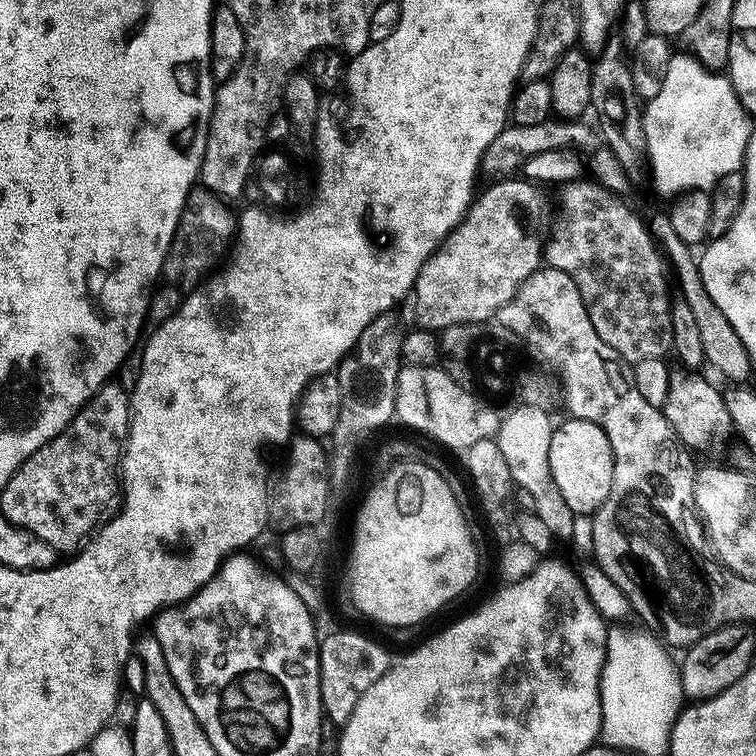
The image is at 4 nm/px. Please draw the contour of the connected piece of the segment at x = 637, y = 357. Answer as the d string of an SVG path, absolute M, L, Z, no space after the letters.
M581 178L578 180L572 180L568 183L565 183L563 187L561 187L559 190L560 192L560 209L556 212L556 221L552 224L552 237L549 238L549 240L546 240L546 243L543 245L542 248L542 256L543 259L546 261L547 267L550 268L557 268L558 270L562 270L566 274L570 274L570 278L574 278L574 282L578 286L578 290L582 294L582 298L584 299L584 305L586 306L586 310L590 314L590 322L594 322L594 330L598 330L598 338L602 338L602 342L606 342L606 346L610 346L610 350L614 350L621 356L622 359L627 360L629 364L634 365L638 362L642 362L642 358L664 358L669 355L673 351L672 346L672 328L671 328L671 308L672 308L672 301L670 299L670 289L668 290L668 278L670 282L670 276L668 273L668 276L666 273L664 273L664 268L662 265L660 265L660 256L662 257L661 249L658 247L657 241L654 239L651 232L648 231L648 225L645 223L645 221L642 219L640 220L640 216L638 213L635 212L634 209L631 208L630 205L627 204L626 201L624 201L625 197L621 195L621 193L618 192L612 192L609 188L603 188L601 184L596 183L595 180L591 178Z

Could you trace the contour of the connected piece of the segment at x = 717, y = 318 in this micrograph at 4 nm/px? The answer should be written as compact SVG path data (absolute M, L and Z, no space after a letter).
M683 244L680 250L669 250L667 255L676 266L675 281L677 278L680 282L680 292L685 296L686 302L690 304L691 313L694 314L695 323L698 325L699 341L702 342L705 361L709 365L712 363L726 379L732 380L728 382L736 386L743 385L747 381L744 379L754 372L754 365L748 358L746 346L742 346L742 338L738 338L734 326L730 326L730 318L726 318L726 314L722 314L722 310L718 310L718 302L714 302L714 298L710 298L710 294L706 294L706 286L702 282L699 263L694 252L692 256L692 252L693 249L689 245Z

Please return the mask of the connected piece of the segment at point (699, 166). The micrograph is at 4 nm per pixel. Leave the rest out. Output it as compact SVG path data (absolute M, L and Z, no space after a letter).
M673 53L657 97L647 101L642 108L652 186L669 196L683 191L711 191L726 174L739 171L743 167L749 138L754 135L753 117L746 111L731 79L707 69L697 62L695 56L681 53Z

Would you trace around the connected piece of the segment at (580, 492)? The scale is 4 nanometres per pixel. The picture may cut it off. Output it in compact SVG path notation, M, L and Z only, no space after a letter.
M568 418L565 424L557 423L550 438L550 474L566 498L566 506L577 514L594 514L610 494L610 482L616 473L612 460L612 447L599 424L589 420Z

